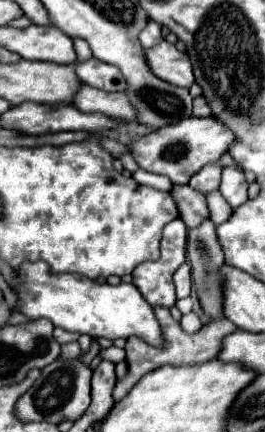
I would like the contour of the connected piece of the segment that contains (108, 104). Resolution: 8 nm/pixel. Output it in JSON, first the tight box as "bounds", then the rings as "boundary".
{"bounds":[73,85,137,123],"boundary":[[[85,85],[79,89],[73,105],[83,113],[101,113],[109,119],[125,123],[137,121],[137,109],[129,105],[129,97],[125,97],[125,93],[105,93],[101,89]]]}

